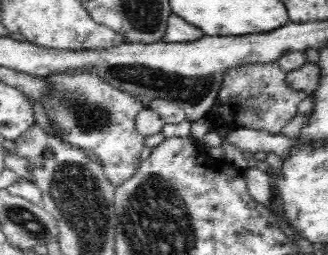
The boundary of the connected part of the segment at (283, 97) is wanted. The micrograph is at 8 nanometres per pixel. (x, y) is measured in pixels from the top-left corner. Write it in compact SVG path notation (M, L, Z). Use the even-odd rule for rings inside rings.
M277 64L246 65L228 69L224 77L222 89L207 113L211 122L221 123L229 129L242 127L264 130L272 135L281 133L282 128L292 117L296 117L296 109L308 93L290 88L285 83L286 72Z

